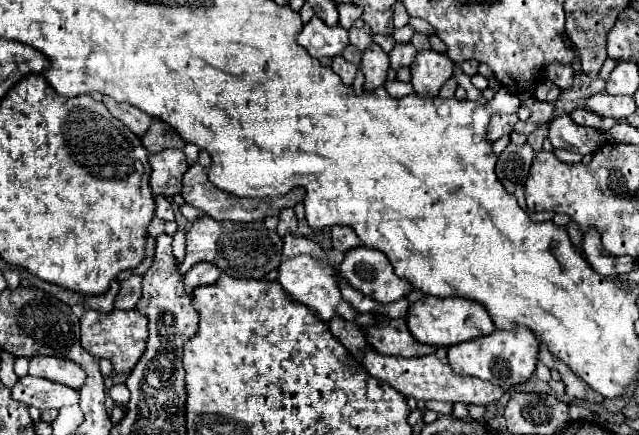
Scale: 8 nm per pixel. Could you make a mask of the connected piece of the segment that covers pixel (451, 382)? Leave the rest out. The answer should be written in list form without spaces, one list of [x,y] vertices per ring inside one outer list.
[[[367,347],[365,349],[365,357],[363,357],[363,365],[367,369],[367,373],[375,379],[387,381],[393,389],[397,389],[399,393],[413,397],[413,399],[421,399],[421,401],[429,401],[429,399],[439,399],[439,401],[461,401],[465,405],[487,405],[491,401],[497,401],[505,389],[499,389],[499,385],[491,385],[489,381],[479,381],[475,377],[467,377],[467,375],[457,375],[453,373],[453,369],[447,363],[447,351],[443,347],[439,347],[435,353],[431,355],[423,355],[423,357],[385,357],[379,355],[375,349]]]

